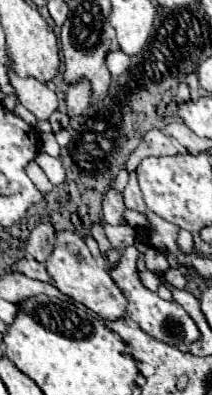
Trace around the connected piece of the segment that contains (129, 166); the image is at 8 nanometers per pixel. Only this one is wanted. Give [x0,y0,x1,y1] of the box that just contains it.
[125,129,177,173]

